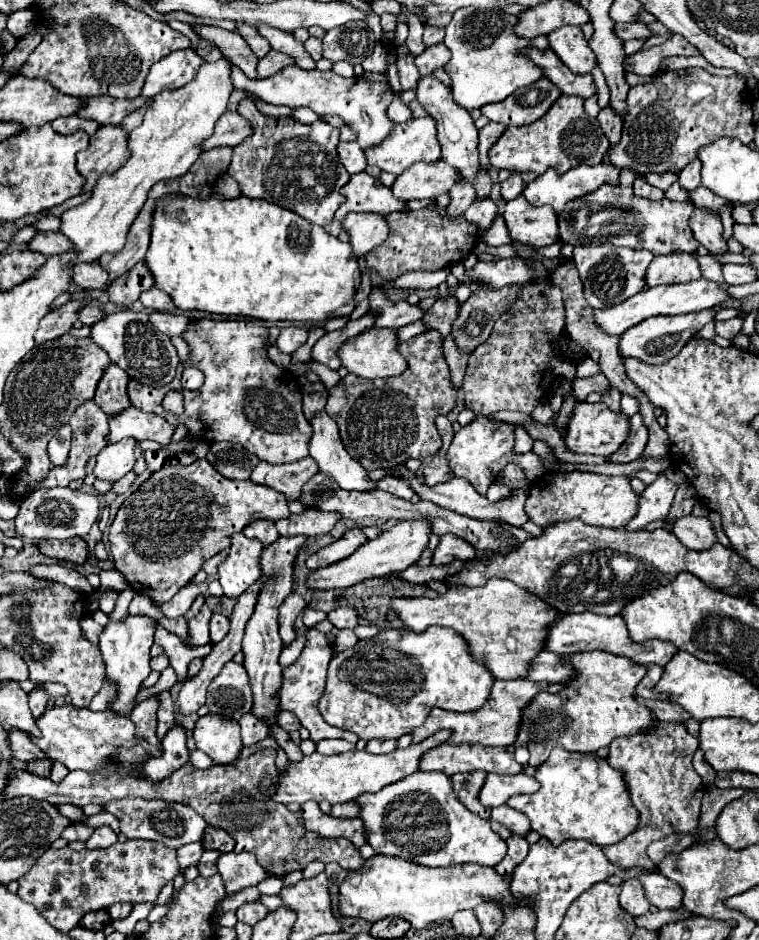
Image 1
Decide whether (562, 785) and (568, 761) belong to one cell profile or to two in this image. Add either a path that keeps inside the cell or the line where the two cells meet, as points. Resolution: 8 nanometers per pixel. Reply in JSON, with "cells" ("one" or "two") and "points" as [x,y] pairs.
{"cells":"one","points":[[564,774]]}

